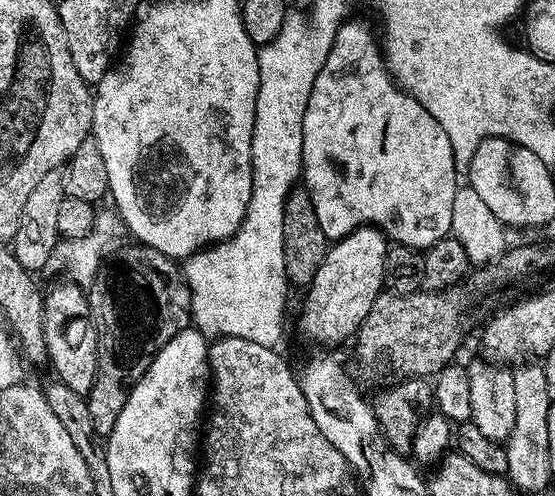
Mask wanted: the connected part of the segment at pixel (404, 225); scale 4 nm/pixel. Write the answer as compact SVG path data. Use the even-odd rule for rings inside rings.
M345 20L344 24L340 26L336 33L336 41L330 47L330 55L326 59L326 63L322 63L322 71L318 71L312 84L306 115L302 119L302 163L304 164L302 185L307 189L310 199L314 203L318 223L321 225L322 231L326 231L328 238L348 237L355 229L375 227L388 238L389 242L423 251L429 249L434 243L438 243L438 239L449 236L452 231L450 214L454 207L454 195L458 188L458 180L456 181L458 170L454 163L454 151L450 147L450 137L446 135L446 131L442 131L438 119L434 119L434 115L430 115L430 111L426 111L426 107L422 107L422 103L418 103L416 97L412 97L396 84L393 74L388 72L388 63L384 60L384 49L377 34L375 37L370 26L352 20Z

